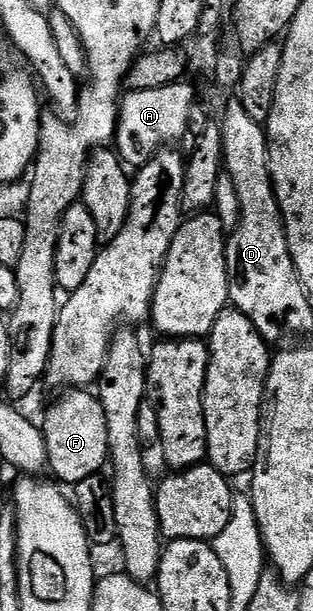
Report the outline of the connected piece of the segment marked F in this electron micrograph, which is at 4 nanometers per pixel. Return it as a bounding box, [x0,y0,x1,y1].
[40,388,110,486]

